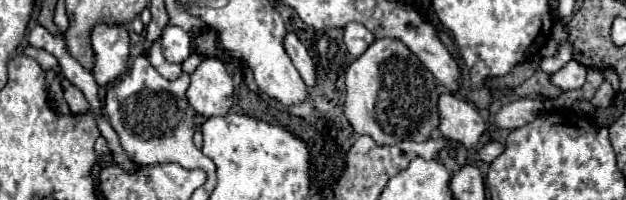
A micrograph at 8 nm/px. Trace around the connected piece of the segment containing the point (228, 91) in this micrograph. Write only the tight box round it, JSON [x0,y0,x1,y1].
[186,57,234,117]

